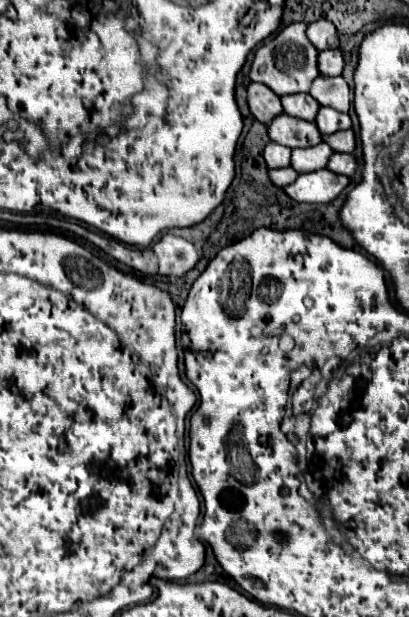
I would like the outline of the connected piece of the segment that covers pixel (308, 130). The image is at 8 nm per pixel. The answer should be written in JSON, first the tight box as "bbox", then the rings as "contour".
{"bbox":[268,116,322,148],"contour":[[[276,116],[268,126],[268,136],[272,142],[288,146],[288,148],[308,148],[322,142],[322,134],[318,132],[314,122],[296,120],[292,116]]]}

